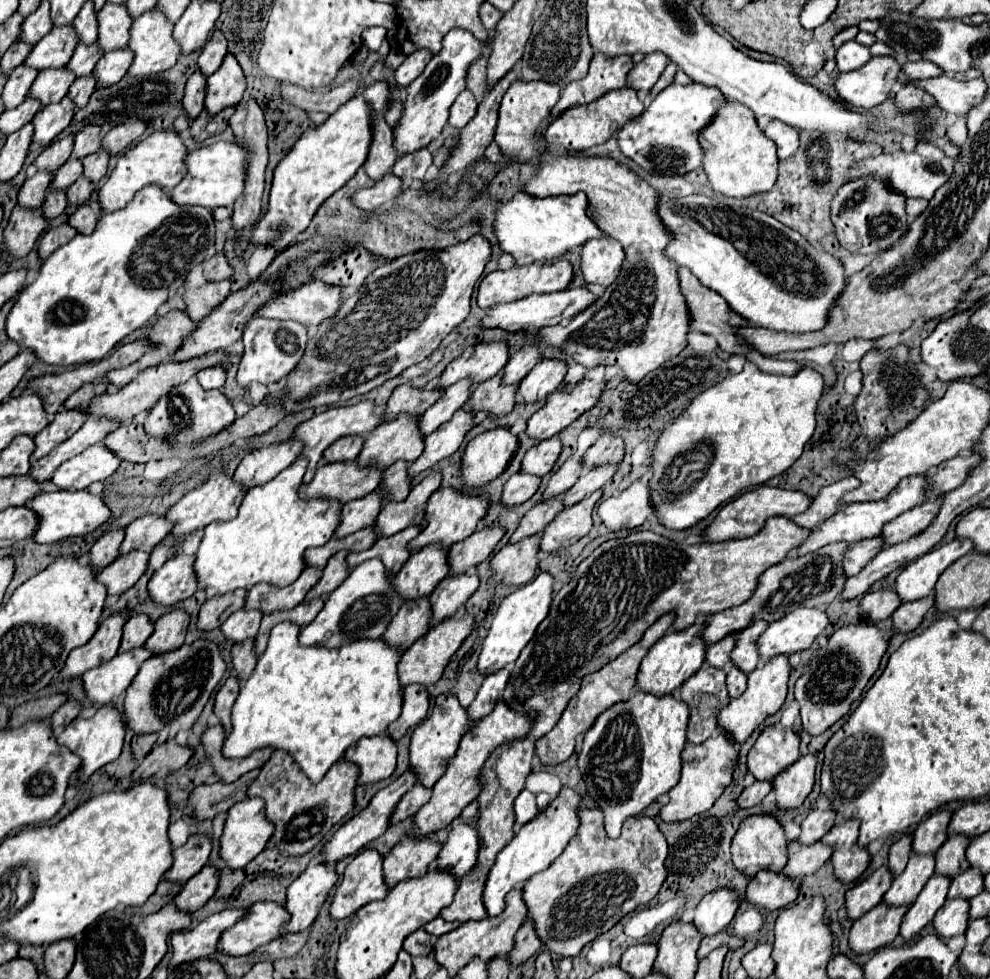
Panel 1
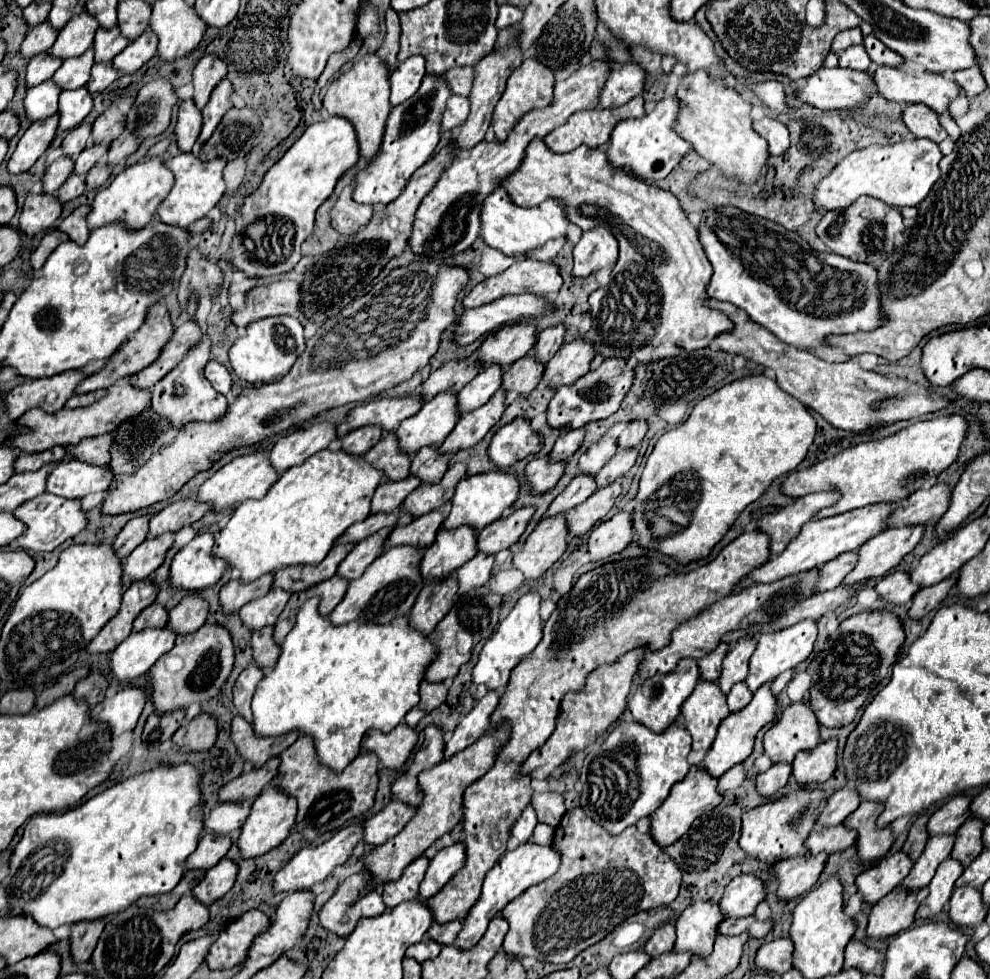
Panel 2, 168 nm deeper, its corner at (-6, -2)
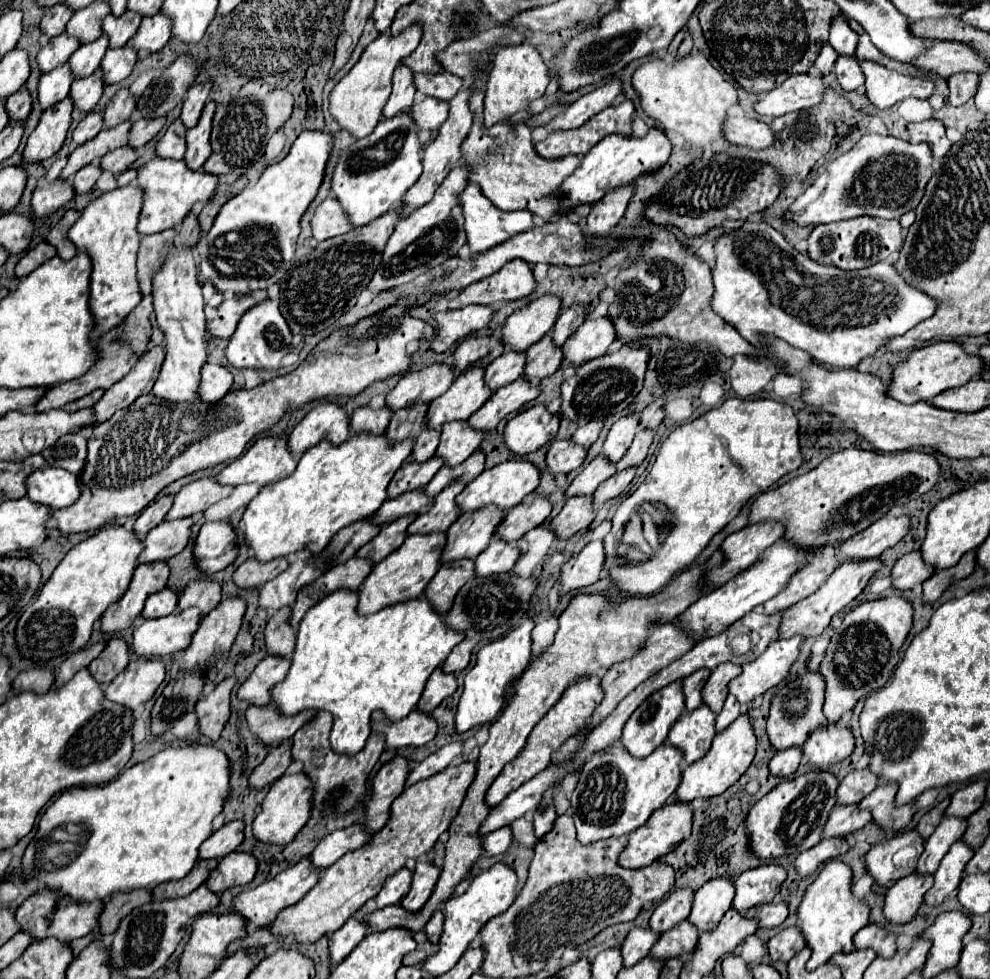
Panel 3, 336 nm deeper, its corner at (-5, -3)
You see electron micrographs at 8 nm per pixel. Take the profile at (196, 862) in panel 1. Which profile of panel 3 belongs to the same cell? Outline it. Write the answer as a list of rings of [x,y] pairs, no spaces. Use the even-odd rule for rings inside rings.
[[[234,819],[214,831],[200,847],[200,859],[222,859],[224,855],[236,851],[244,839],[242,819]]]

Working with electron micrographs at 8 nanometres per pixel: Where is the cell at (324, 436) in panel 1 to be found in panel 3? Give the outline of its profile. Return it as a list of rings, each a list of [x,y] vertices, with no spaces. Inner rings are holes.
[[[430,365],[420,371],[408,371],[388,393],[386,405],[392,407],[392,411],[398,411],[400,407],[410,407],[416,401],[430,403],[452,385],[454,377],[456,369],[452,365]]]

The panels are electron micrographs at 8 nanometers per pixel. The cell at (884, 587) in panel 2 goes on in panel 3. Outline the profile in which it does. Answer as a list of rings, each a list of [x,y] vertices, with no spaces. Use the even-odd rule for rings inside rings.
[[[912,551],[902,555],[894,569],[892,569],[892,585],[896,589],[912,589],[916,583],[924,583],[934,573],[934,567],[930,567],[920,551]]]

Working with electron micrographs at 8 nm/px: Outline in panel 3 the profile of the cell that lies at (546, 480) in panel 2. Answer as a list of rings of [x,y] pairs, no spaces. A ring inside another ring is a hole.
[[[572,439],[552,441],[550,451],[546,455],[546,465],[552,471],[552,475],[570,473],[584,463],[586,455],[588,455],[588,447],[582,447]]]

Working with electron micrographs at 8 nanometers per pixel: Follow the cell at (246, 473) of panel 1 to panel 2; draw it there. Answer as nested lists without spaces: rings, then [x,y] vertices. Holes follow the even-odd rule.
[[[319,422],[303,430],[291,432],[277,440],[269,454],[269,462],[277,474],[285,472],[291,466],[303,464],[311,454],[327,448],[335,440],[335,424]]]

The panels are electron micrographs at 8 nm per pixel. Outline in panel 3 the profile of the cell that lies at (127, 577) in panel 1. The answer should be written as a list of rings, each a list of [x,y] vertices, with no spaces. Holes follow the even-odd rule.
[[[182,517],[174,521],[162,521],[156,525],[144,539],[144,551],[138,563],[152,561],[168,561],[176,553],[180,553],[188,541],[192,529],[192,517]]]

